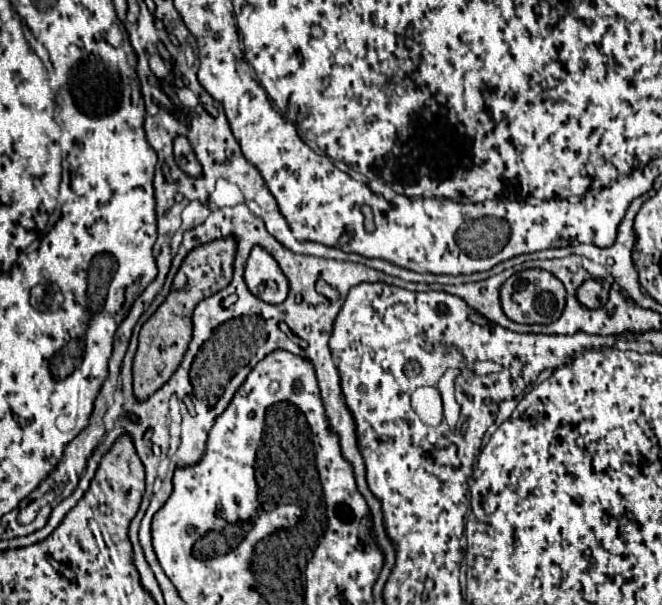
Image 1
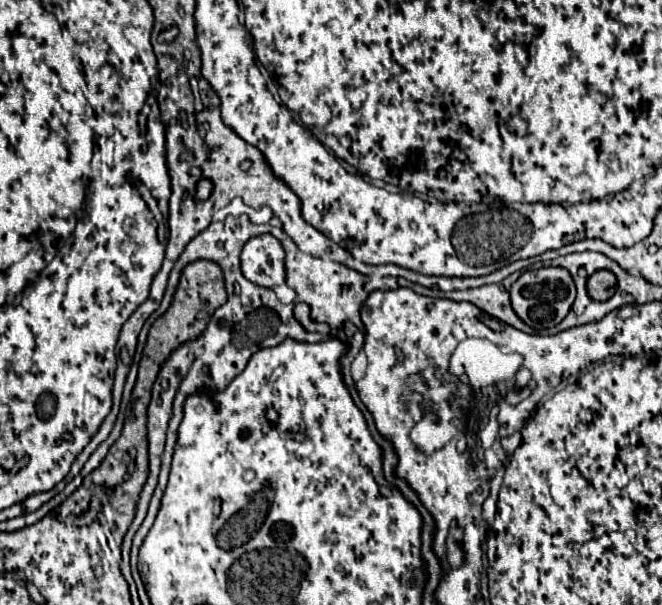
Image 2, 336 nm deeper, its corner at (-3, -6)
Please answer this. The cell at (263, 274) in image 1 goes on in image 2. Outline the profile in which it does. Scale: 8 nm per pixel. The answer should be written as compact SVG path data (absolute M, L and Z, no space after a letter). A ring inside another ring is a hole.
M272 234L254 236L244 244L242 250L242 272L244 276L266 288L276 288L286 280L284 248Z

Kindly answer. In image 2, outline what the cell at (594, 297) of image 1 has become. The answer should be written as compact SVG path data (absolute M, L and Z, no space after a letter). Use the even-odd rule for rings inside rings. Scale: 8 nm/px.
M598 270L588 278L588 294L594 300L608 300L616 292L616 276L610 270Z

